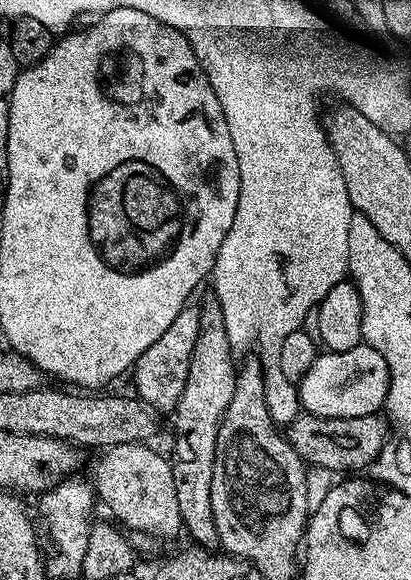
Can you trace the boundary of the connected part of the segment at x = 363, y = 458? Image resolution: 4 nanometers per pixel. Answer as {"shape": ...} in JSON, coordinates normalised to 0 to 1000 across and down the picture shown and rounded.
{"shape":[[[737,710],[718,719],[703,733],[693,734],[691,752],[720,778],[720,784],[732,788],[747,803],[793,807],[810,819],[852,819],[859,817],[852,816],[859,809],[881,809],[888,802],[891,807],[908,803],[910,797],[920,793],[929,772],[944,764],[939,733],[944,740],[942,721],[929,716],[859,719],[856,722],[808,722],[805,719],[762,719],[759,714]]]}

